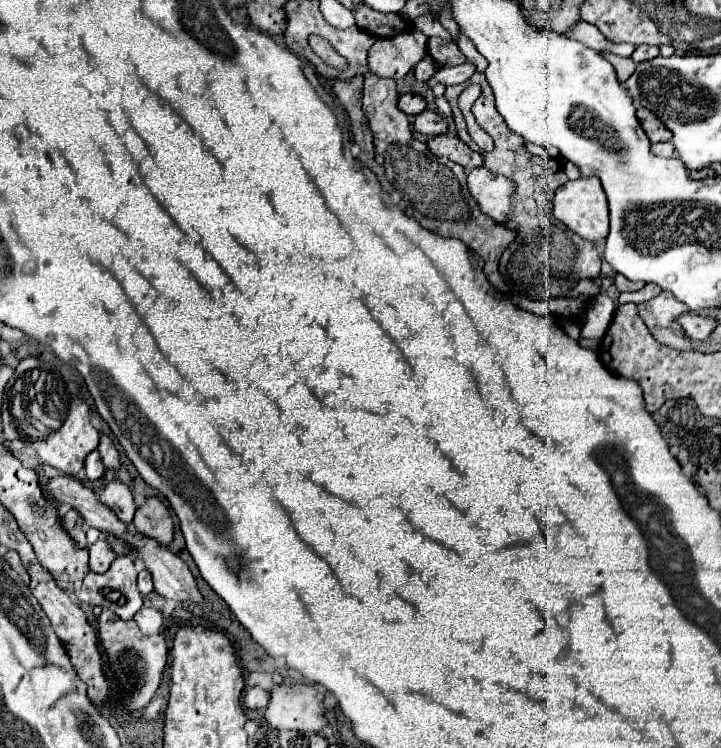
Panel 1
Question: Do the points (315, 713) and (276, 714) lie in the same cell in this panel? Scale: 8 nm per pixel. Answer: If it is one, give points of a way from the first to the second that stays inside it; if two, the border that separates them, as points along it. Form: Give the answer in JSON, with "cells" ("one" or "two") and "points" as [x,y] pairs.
{"cells":"one","points":[[295,713]]}

